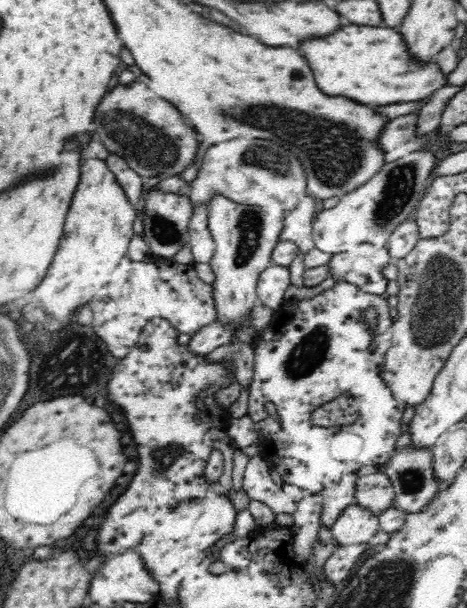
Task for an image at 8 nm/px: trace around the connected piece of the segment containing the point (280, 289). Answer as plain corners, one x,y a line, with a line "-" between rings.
274,264
267,266
260,273
256,285
258,303
273,310
279,309
283,305
283,294
289,285
288,267

